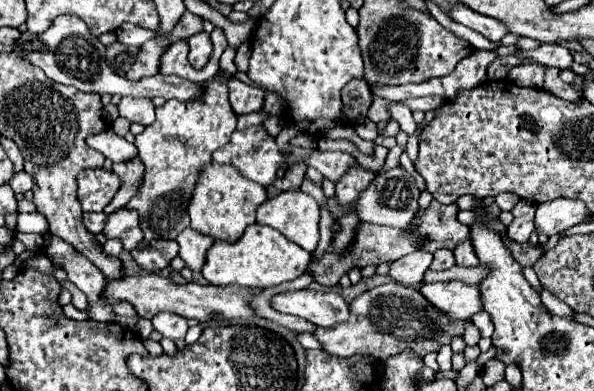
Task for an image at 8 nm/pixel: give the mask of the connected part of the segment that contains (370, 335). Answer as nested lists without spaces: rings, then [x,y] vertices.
[[[384,283],[380,287],[364,291],[350,303],[350,309],[352,311],[348,323],[334,325],[328,329],[318,327],[314,331],[314,337],[330,355],[374,355],[376,359],[384,361],[386,357],[410,347],[420,357],[424,357],[426,353],[438,351],[442,345],[450,343],[452,337],[464,333],[464,321],[450,323],[448,317],[436,311],[418,291],[398,283]]]

